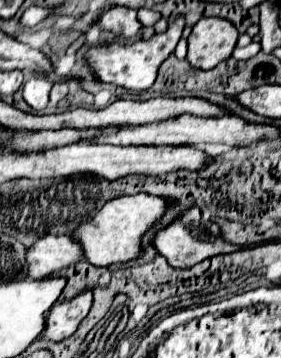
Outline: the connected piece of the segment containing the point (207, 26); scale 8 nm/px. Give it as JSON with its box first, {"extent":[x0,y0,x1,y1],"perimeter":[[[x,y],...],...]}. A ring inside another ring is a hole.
{"extent":[187,17,237,69],"perimeter":[[[223,17],[199,19],[189,35],[187,59],[197,69],[213,69],[231,57],[237,37],[237,27]]]}

